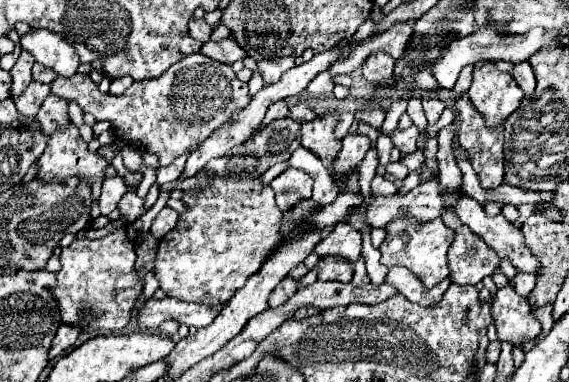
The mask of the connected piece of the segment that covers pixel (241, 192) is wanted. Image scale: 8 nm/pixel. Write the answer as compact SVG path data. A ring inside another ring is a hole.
M211 168L199 170L203 174L201 182L193 186L191 190L185 190L183 204L185 210L179 214L177 226L167 234L167 238L161 240L157 260L155 260L155 276L161 282L161 288L167 296L185 300L185 302L197 302L205 306L215 306L219 302L227 302L233 298L233 294L243 288L245 280L257 272L261 262L277 250L283 242L281 224L283 224L283 212L275 204L275 194L269 184L263 184L259 178L247 182L247 180L233 180L223 178Z

